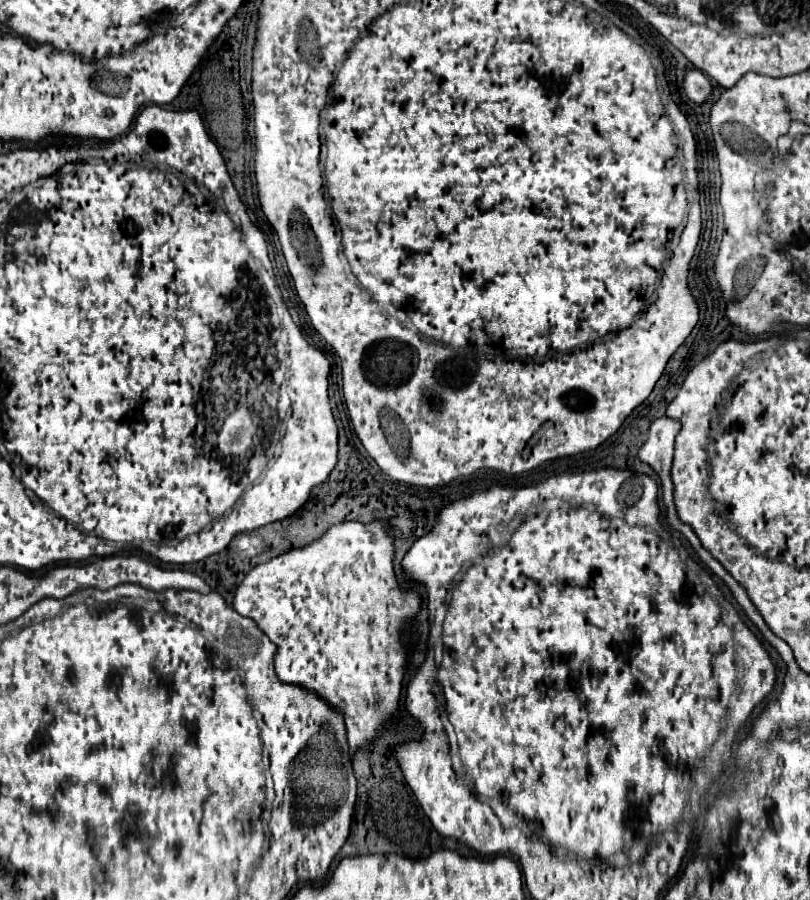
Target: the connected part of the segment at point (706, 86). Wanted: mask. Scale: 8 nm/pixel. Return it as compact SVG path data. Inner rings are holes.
M696 68L688 70L688 74L684 78L684 90L686 90L686 96L696 104L704 104L708 100L708 96L712 94L710 80Z

